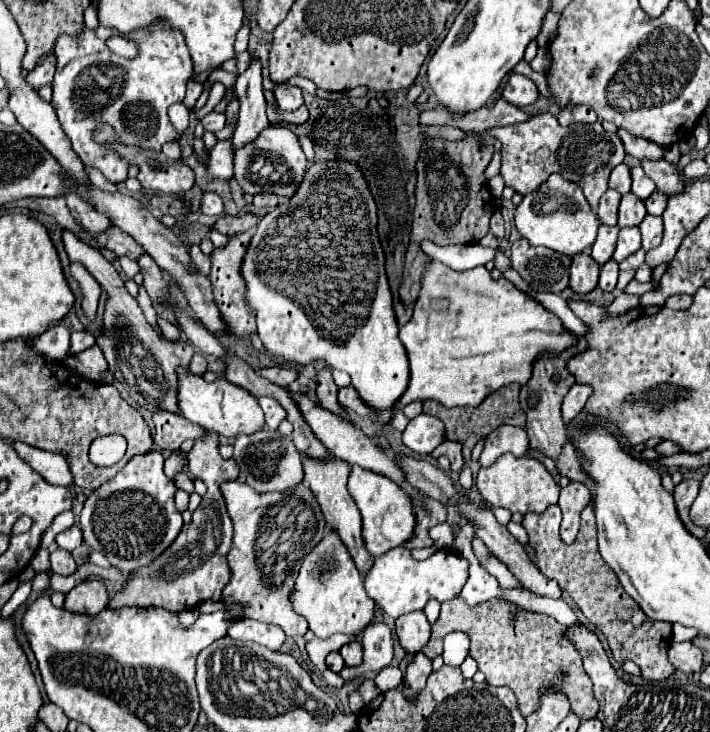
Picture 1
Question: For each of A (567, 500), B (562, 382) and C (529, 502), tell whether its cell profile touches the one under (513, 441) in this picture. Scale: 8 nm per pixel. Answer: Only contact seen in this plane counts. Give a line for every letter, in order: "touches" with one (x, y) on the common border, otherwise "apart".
A: apart
B: touches (527, 436)
C: touches (504, 454)

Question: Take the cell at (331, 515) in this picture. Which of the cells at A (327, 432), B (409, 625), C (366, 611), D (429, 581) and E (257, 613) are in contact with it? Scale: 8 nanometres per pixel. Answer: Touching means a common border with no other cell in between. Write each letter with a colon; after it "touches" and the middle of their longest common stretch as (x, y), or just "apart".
A: touches (340, 459)
B: apart
C: touches (348, 552)
D: touches (370, 568)
E: touches (318, 503)

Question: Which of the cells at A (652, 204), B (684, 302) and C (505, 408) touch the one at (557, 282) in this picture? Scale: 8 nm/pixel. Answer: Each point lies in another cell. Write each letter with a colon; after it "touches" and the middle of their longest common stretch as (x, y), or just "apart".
A: apart
B: apart
C: apart

